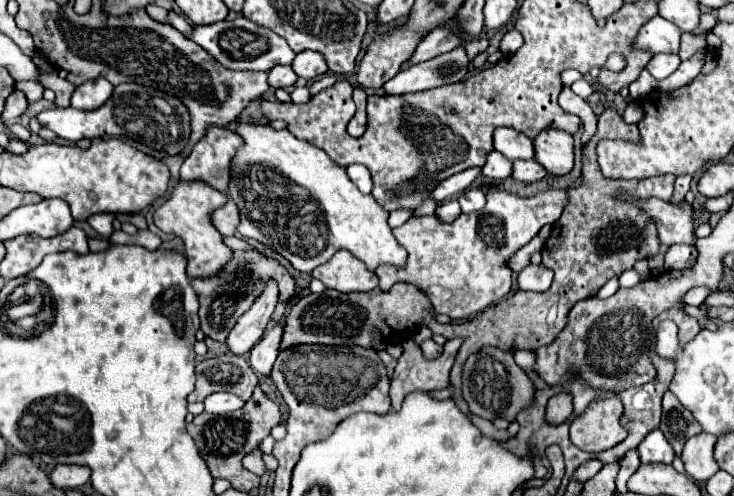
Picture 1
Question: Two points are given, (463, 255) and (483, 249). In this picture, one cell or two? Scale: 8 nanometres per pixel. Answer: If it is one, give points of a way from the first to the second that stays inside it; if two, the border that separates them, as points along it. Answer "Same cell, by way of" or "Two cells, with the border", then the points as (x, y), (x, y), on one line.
Same cell, by way of (473, 250)

